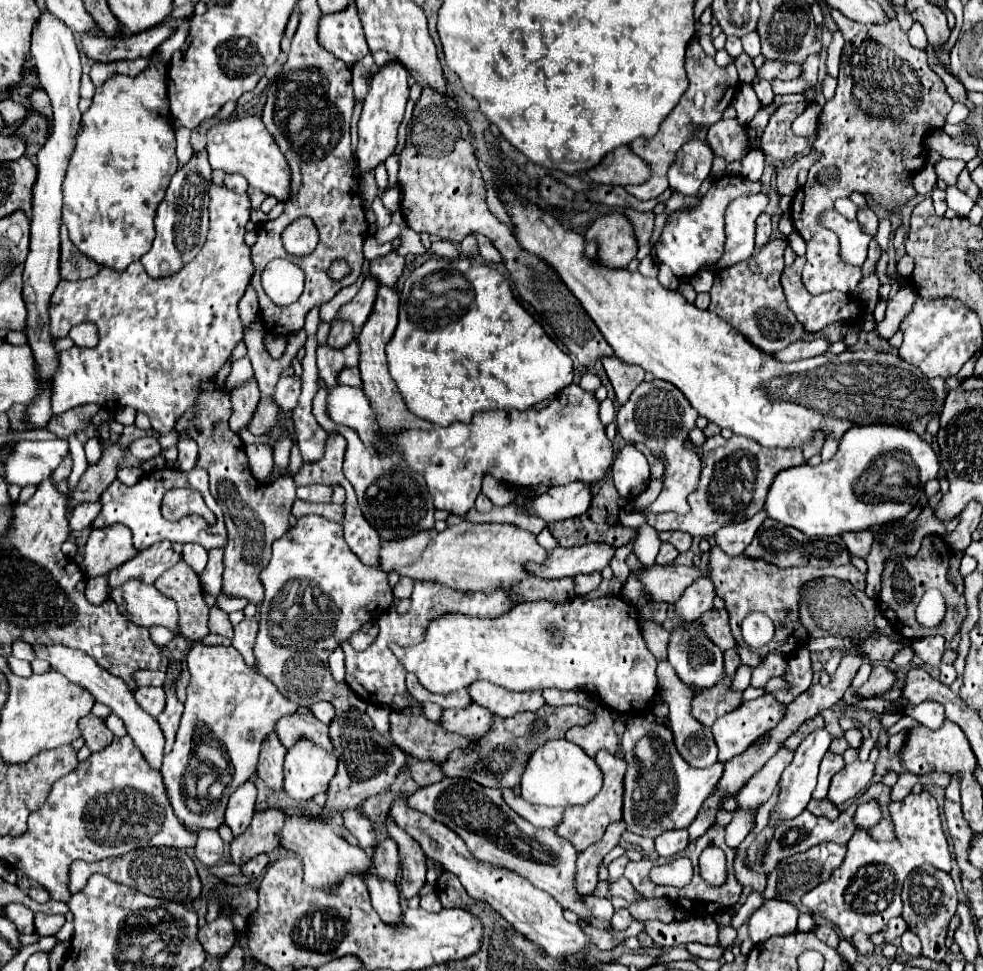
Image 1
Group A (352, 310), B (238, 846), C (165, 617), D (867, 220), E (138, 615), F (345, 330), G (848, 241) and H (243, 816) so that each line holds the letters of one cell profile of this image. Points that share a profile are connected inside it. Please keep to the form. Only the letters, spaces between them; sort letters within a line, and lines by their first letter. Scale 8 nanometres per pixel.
A
B
C E
D
F
G
H

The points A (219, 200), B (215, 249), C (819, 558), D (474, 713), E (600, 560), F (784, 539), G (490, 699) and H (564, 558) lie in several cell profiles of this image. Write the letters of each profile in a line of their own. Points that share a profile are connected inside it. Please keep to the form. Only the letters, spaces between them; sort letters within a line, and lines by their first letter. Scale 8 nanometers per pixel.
A B
C F
D
E H
G

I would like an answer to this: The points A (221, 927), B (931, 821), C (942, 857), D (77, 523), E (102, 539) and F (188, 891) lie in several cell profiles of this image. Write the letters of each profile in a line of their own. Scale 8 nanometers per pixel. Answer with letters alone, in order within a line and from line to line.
A
B C
D
E
F

